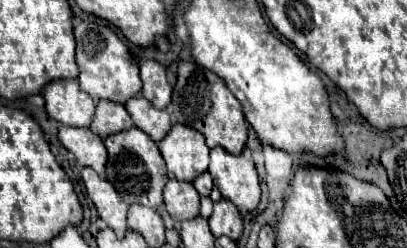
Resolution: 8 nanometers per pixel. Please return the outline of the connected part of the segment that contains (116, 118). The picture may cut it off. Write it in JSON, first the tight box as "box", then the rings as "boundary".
{"box":[90,100,134,136],"boundary":[[[98,100],[96,112],[90,124],[90,130],[96,132],[98,136],[110,136],[116,132],[122,132],[124,128],[132,128],[134,122],[130,114],[126,112],[124,104],[118,102],[108,102],[108,100]]]}

